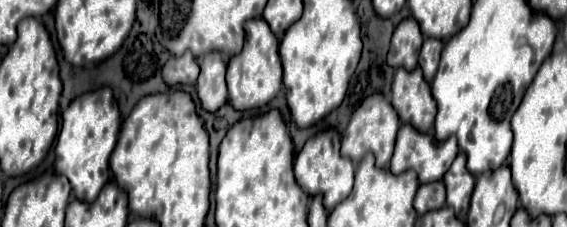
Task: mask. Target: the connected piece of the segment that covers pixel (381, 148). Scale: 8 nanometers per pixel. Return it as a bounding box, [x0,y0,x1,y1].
[341,95,401,169]

